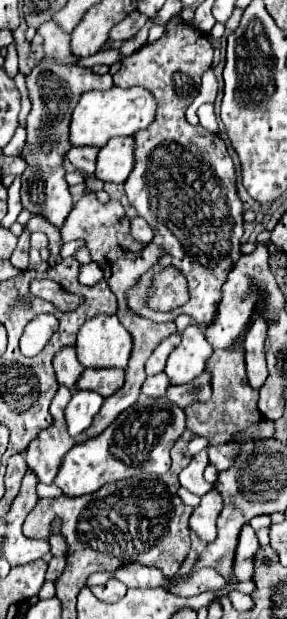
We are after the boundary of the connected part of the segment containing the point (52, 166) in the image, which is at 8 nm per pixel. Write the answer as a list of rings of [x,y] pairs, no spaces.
[[[53,20],[45,22],[37,30],[43,36],[43,62],[39,62],[27,76],[27,90],[31,100],[31,112],[27,116],[27,142],[21,158],[27,162],[27,170],[21,174],[21,202],[31,214],[41,214],[49,218],[55,226],[61,226],[67,218],[71,204],[69,186],[65,182],[63,158],[71,150],[69,142],[69,122],[71,114],[81,98],[89,90],[107,90],[113,86],[111,74],[95,74],[91,68],[79,66],[79,60],[69,50],[69,34],[65,34]]]

